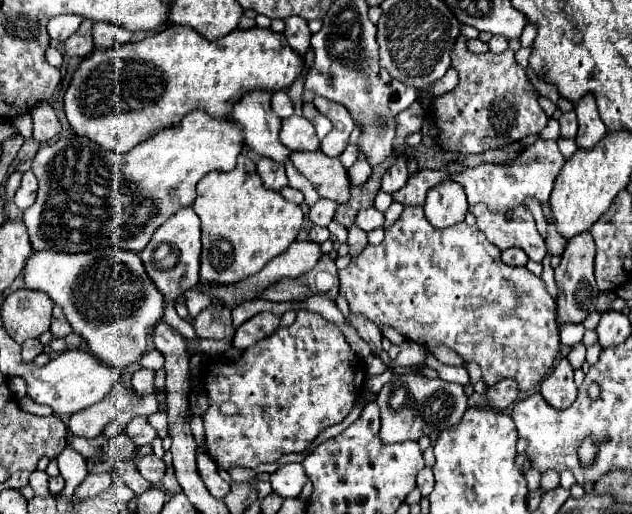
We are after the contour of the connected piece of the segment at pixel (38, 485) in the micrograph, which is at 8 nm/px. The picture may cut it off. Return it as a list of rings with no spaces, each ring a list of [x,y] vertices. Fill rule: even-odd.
[[[33,471],[31,473],[31,479],[29,479],[29,485],[33,487],[35,495],[49,495],[49,489],[47,489],[47,481],[49,481],[49,475],[45,471]]]

